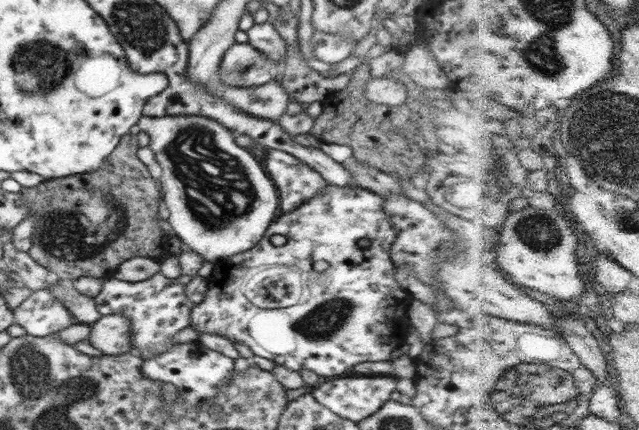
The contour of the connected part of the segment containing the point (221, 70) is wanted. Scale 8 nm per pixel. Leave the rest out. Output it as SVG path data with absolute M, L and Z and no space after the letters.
M234 42L222 55L222 61L218 65L218 78L228 86L252 88L274 81L274 79L280 79L282 67L268 60L266 54L257 51L248 42L243 44Z

